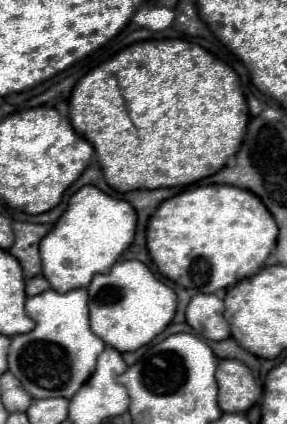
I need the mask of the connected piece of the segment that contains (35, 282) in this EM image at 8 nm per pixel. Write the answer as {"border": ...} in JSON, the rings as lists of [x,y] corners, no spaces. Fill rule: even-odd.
{"border":[[[34,276],[30,280],[26,280],[26,296],[36,296],[36,294],[42,294],[44,290],[48,290],[50,284],[44,276]]]}

